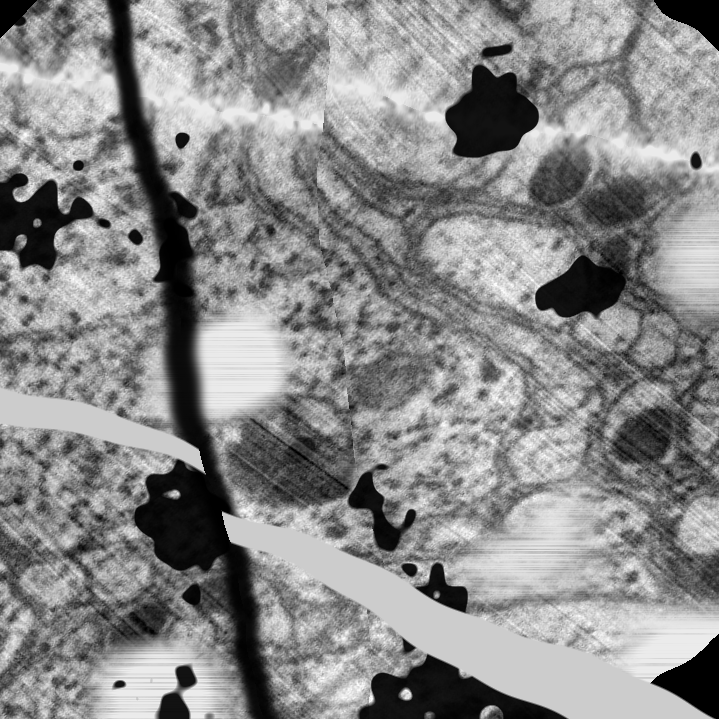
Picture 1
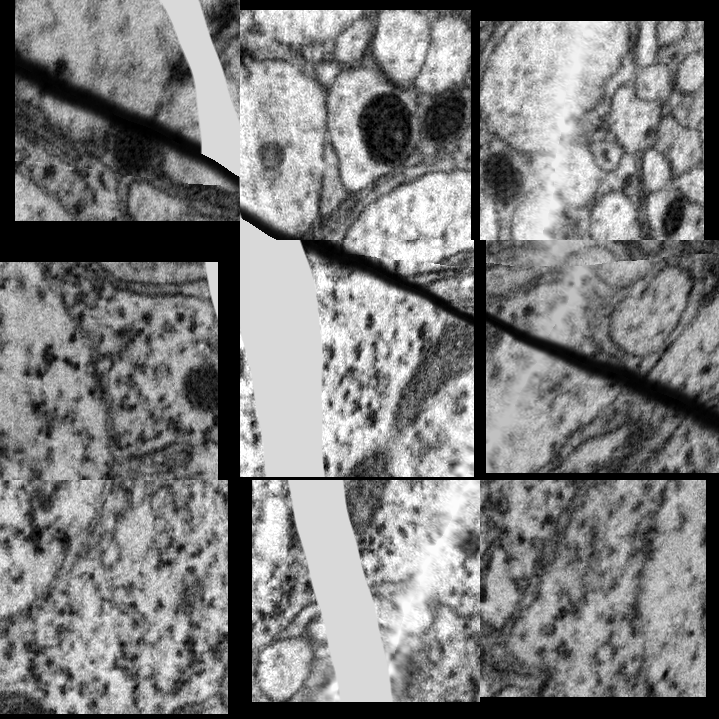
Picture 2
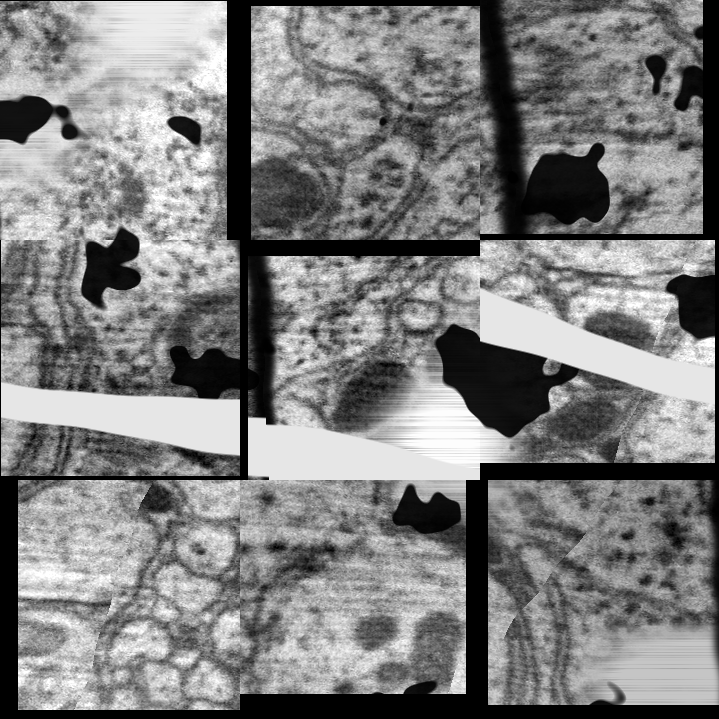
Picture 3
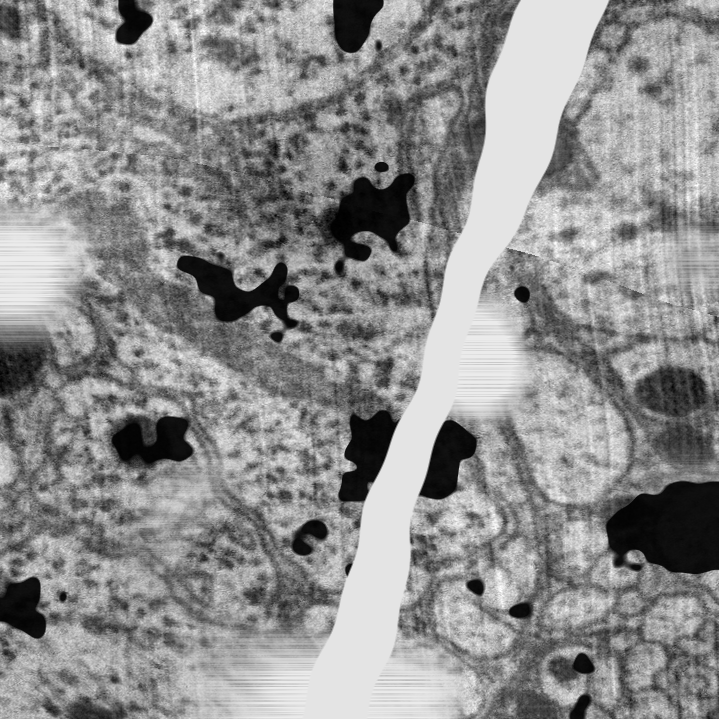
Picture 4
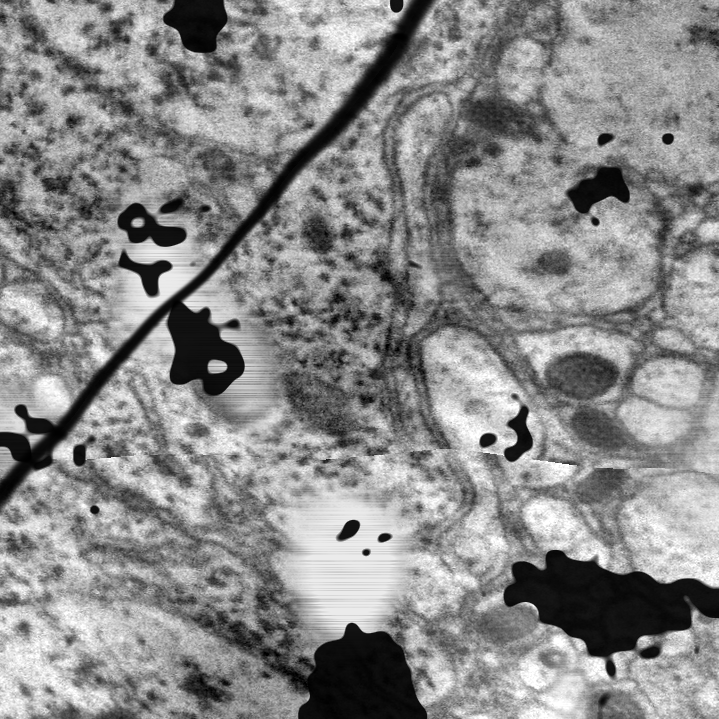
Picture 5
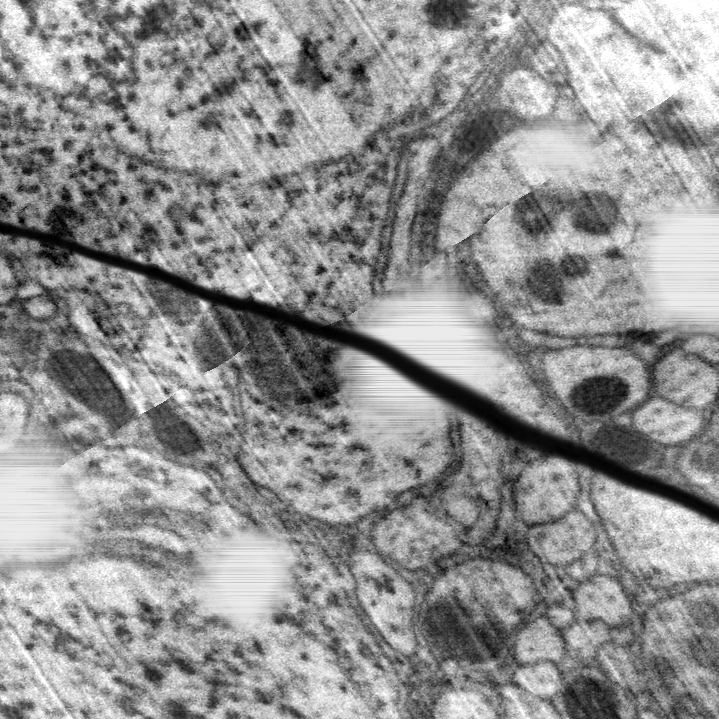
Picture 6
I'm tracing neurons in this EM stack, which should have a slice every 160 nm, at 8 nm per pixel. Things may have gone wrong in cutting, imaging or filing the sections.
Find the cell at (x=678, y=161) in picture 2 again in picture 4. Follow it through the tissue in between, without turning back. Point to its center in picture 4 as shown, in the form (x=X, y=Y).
(x=640, y=664)

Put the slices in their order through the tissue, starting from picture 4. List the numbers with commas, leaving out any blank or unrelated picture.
4, 2, 5, 1, 3, 6

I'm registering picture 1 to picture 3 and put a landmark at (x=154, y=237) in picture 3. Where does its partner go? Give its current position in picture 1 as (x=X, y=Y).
(x=85, y=513)

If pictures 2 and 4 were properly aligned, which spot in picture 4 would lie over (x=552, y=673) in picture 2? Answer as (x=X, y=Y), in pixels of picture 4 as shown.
(x=4, y=533)

